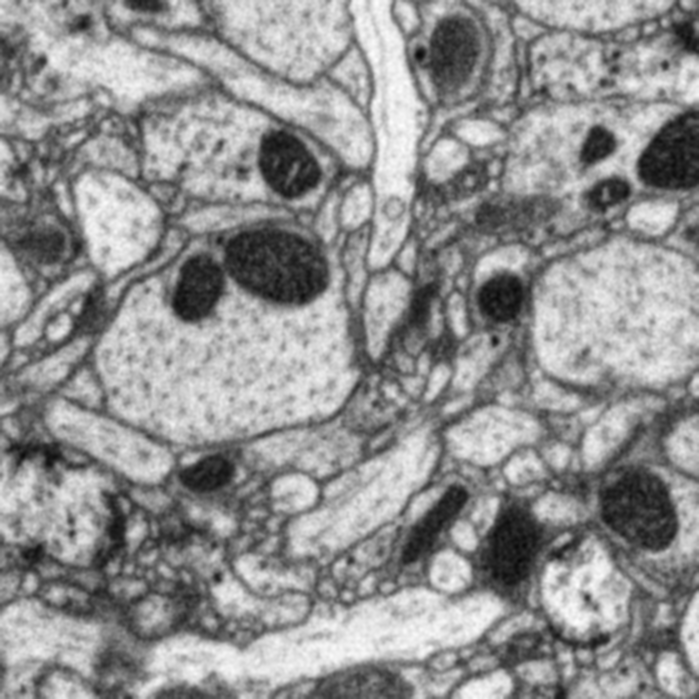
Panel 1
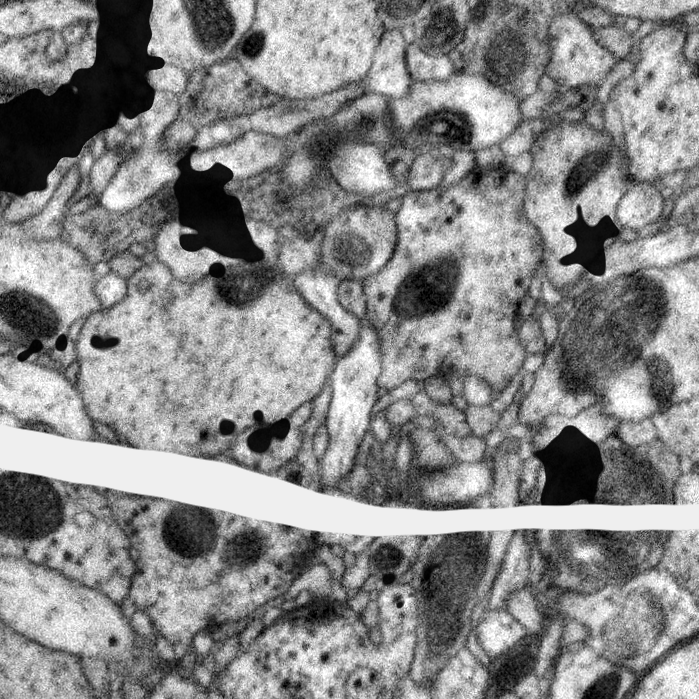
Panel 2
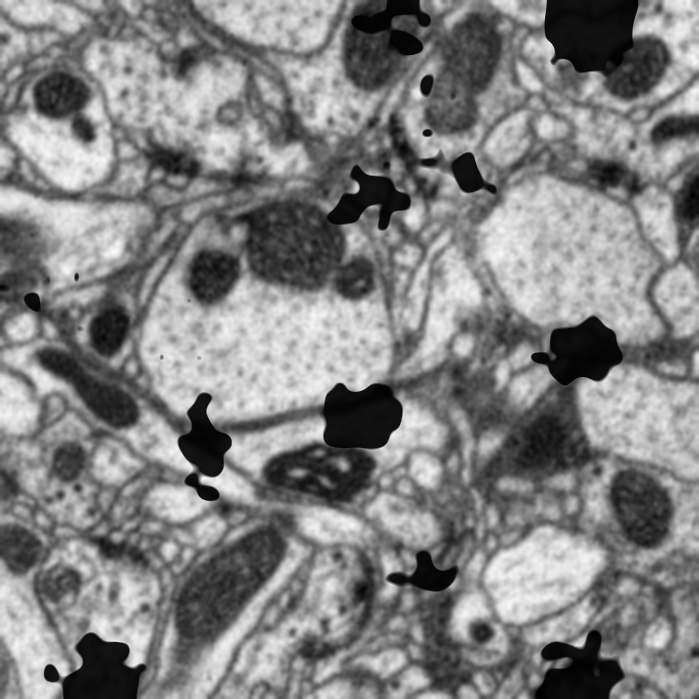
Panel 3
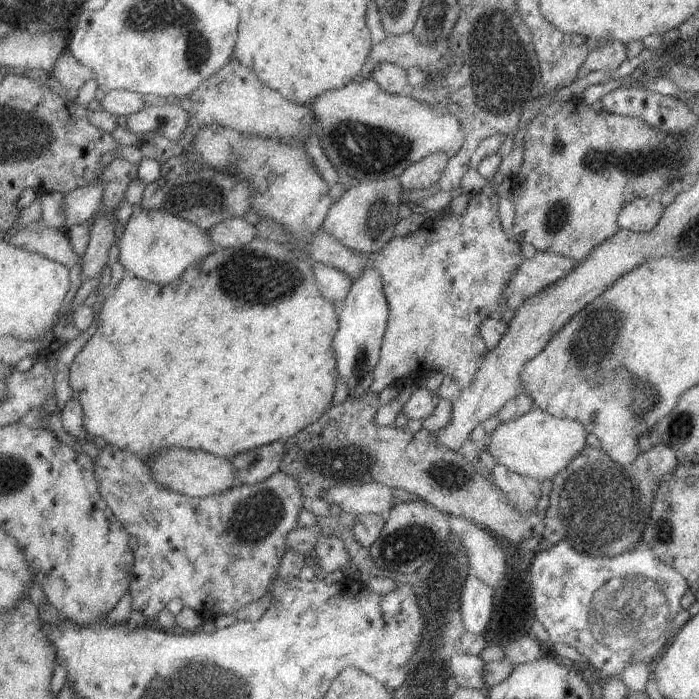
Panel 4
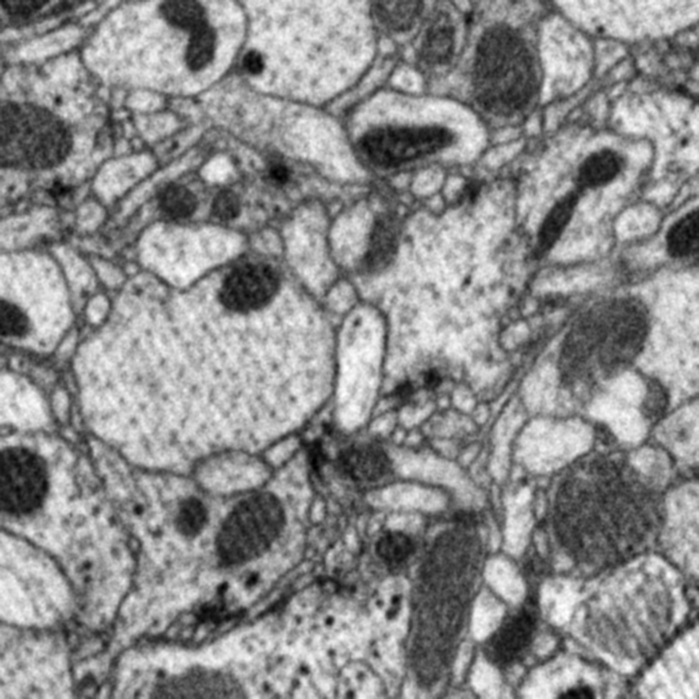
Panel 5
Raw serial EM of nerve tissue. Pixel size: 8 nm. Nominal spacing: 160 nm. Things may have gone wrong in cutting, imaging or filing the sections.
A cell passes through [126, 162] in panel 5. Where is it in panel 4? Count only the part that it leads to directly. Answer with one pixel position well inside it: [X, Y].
[80, 206]

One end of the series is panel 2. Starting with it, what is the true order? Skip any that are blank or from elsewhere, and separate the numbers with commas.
2, 5, 4, 1, 3

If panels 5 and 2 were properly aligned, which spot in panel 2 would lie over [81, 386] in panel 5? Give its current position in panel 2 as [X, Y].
[83, 368]

